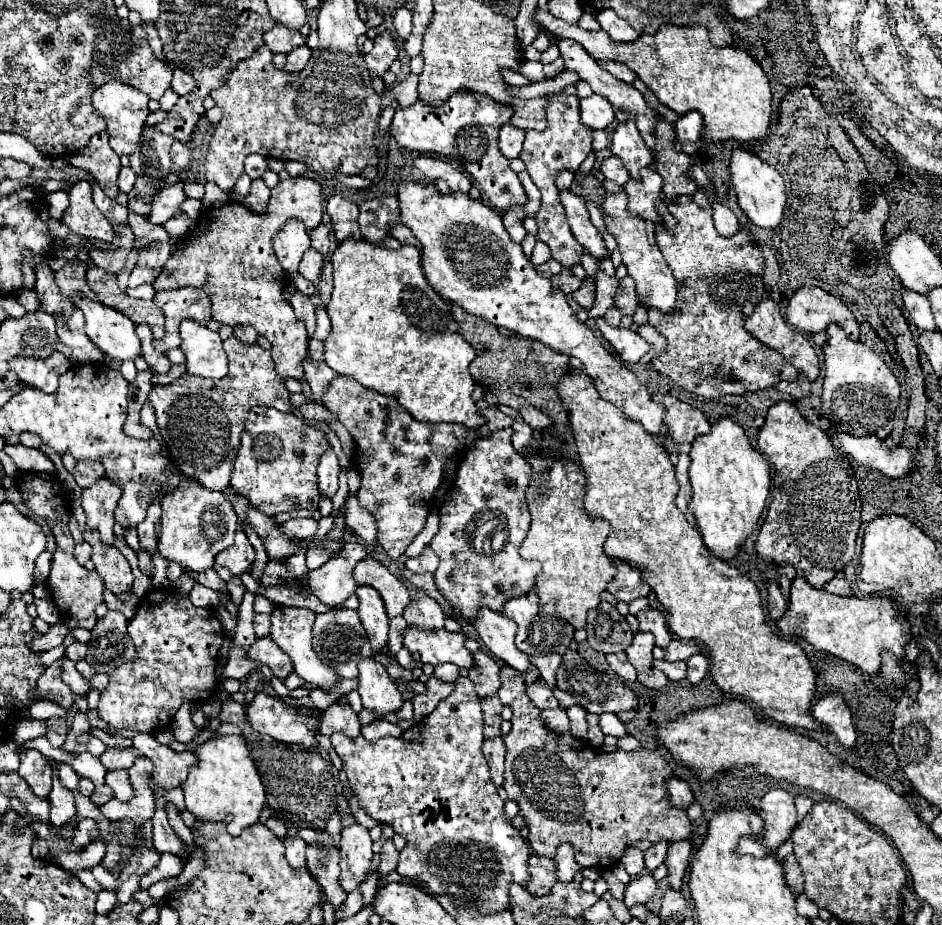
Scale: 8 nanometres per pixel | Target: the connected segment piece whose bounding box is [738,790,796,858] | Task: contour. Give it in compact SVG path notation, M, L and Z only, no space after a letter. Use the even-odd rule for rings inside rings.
M770 790L762 796L758 814L764 820L760 834L748 834L740 838L738 854L750 854L756 858L774 856L776 850L790 840L796 828L794 798L786 790Z

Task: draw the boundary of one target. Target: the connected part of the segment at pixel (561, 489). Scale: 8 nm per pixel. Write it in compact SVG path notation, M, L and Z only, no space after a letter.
M530 452L528 462L532 466L532 478L526 498L532 524L520 546L520 556L542 564L542 572L536 578L540 602L554 600L558 616L580 630L586 628L588 612L600 604L600 594L616 572L602 548L610 534L610 524L606 520L588 520L582 502L586 480L578 464L538 452Z

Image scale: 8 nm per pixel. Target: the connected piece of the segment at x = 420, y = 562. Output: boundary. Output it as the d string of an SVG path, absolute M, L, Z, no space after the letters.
M426 548L426 552L422 552L418 558L408 558L406 568L414 574L426 574L426 572L434 574L438 568L438 562L440 562L438 556L430 548Z

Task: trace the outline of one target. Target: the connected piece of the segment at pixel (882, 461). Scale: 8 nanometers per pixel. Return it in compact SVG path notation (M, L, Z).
M838 434L838 450L852 456L862 466L878 470L890 478L900 478L914 466L910 450L900 446L888 448L886 442L876 436L856 438L850 434Z

